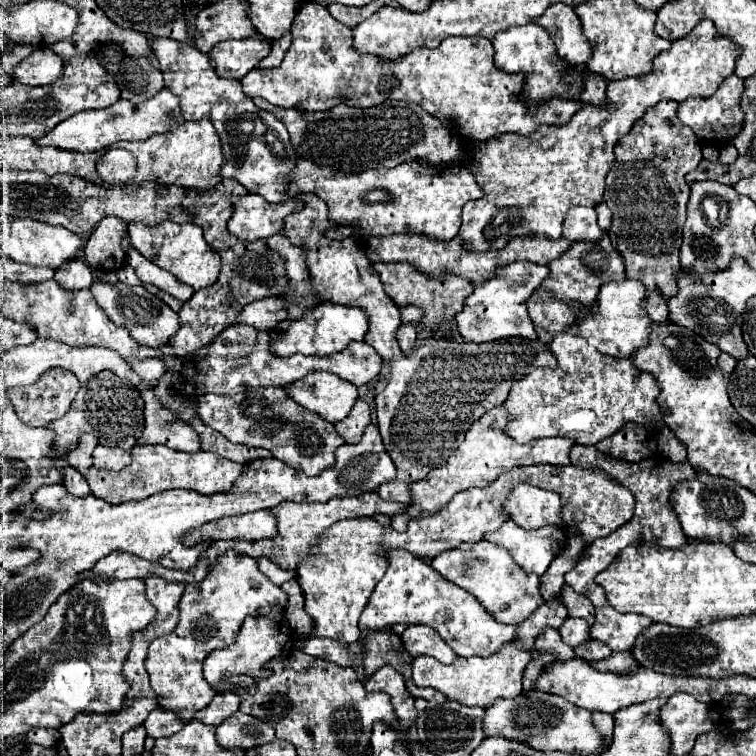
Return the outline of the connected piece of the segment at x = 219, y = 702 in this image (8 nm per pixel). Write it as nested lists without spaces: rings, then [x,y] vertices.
[[[216,693],[216,697],[198,713],[194,713],[196,721],[202,721],[206,725],[220,725],[222,721],[226,721],[232,713],[238,711],[240,705],[240,697],[236,693]]]

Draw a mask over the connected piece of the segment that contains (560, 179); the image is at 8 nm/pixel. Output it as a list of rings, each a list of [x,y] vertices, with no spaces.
[[[702,19],[686,37],[672,41],[668,51],[662,51],[654,59],[654,69],[648,75],[626,77],[620,81],[608,83],[608,101],[610,107],[598,109],[596,105],[584,103],[582,109],[572,117],[568,125],[540,125],[532,135],[498,135],[486,141],[472,141],[472,147],[466,147],[464,165],[476,177],[476,183],[484,191],[482,199],[470,201],[462,209],[462,227],[460,235],[464,239],[464,249],[468,251],[488,251],[502,249],[512,237],[526,233],[542,233],[550,239],[558,239],[562,233],[562,221],[570,207],[586,205],[594,207],[602,201],[604,177],[614,165],[614,145],[624,137],[634,121],[646,113],[650,105],[656,105],[662,99],[684,101],[688,97],[710,97],[716,93],[720,83],[734,73],[736,57],[742,49],[732,43],[728,37],[722,37],[710,19]]]

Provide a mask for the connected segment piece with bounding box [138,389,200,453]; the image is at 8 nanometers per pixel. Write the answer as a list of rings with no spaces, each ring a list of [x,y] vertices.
[[[152,389],[142,391],[142,399],[146,403],[146,427],[144,435],[138,439],[140,445],[166,445],[170,449],[186,453],[200,449],[200,441],[194,429],[190,429],[190,425],[186,425],[184,421],[178,421],[178,417],[174,417],[174,413],[170,413],[168,409],[162,409],[158,405],[158,399],[152,395]]]

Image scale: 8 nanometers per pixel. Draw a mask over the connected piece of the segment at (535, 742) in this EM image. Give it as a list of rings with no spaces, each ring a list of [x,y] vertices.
[[[536,689],[530,691],[522,691],[518,697],[514,699],[498,699],[494,701],[494,705],[486,707],[484,713],[484,735],[486,737],[504,737],[510,741],[522,741],[526,745],[530,745],[536,751],[568,751],[568,753],[598,753],[602,749],[602,739],[598,737],[592,721],[590,721],[590,711],[580,709],[576,705],[570,705],[566,699],[558,697],[558,695],[548,695]]]

